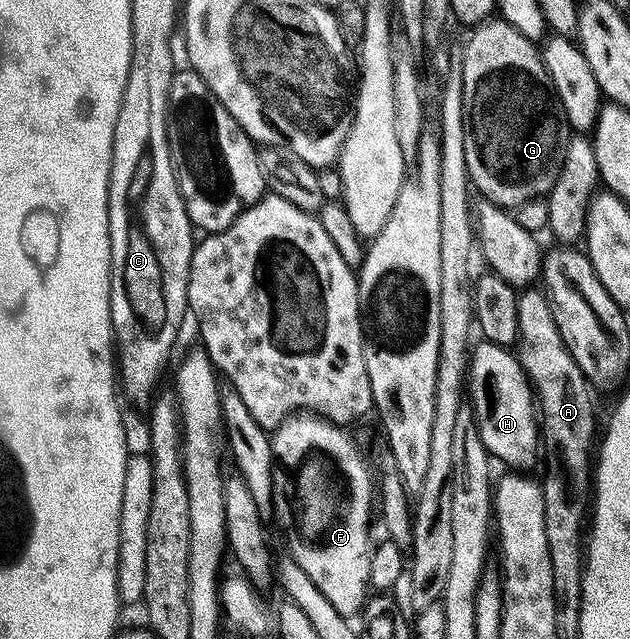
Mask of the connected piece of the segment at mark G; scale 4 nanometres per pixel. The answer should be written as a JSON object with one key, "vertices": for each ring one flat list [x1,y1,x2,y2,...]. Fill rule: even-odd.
{"vertices":[[502,20,480,22,468,34,471,35,467,38,467,47,461,50,464,64,464,158,461,162,467,166,470,185,475,185,484,199,505,211,515,212,530,201,551,193,573,131,536,43]]}

